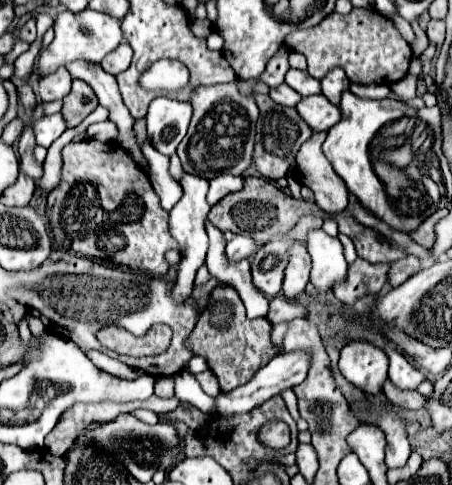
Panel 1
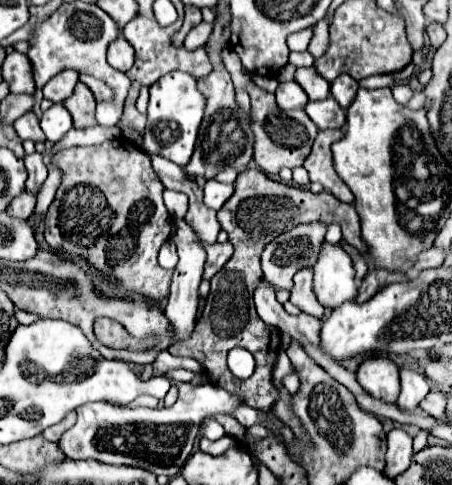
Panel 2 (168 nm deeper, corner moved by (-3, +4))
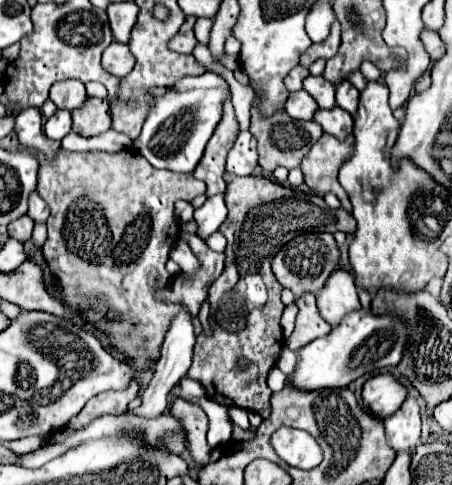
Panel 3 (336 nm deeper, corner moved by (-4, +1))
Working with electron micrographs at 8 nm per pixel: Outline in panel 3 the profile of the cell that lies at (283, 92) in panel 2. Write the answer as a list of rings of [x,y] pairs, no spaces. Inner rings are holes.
[[[298,90],[298,92],[290,92],[284,110],[294,120],[312,120],[314,112],[318,110],[318,104],[312,100],[312,96],[306,90]]]

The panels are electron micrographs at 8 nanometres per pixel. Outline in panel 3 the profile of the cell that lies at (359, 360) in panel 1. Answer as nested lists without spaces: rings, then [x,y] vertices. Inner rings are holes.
[[[386,372],[386,374],[372,376],[370,380],[364,382],[362,400],[374,416],[384,418],[402,406],[406,394],[408,394],[406,388],[392,374]]]

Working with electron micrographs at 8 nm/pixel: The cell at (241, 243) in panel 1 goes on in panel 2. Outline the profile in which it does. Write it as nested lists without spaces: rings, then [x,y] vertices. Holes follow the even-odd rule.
[[[201,243],[205,253],[207,253],[207,263],[205,263],[205,279],[211,279],[233,255],[233,245],[231,243],[213,243],[205,245]]]

